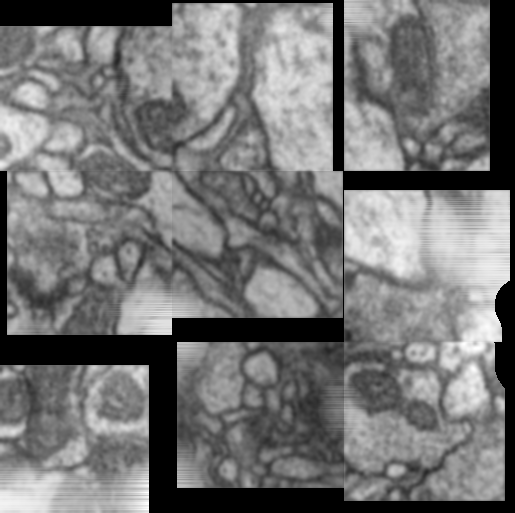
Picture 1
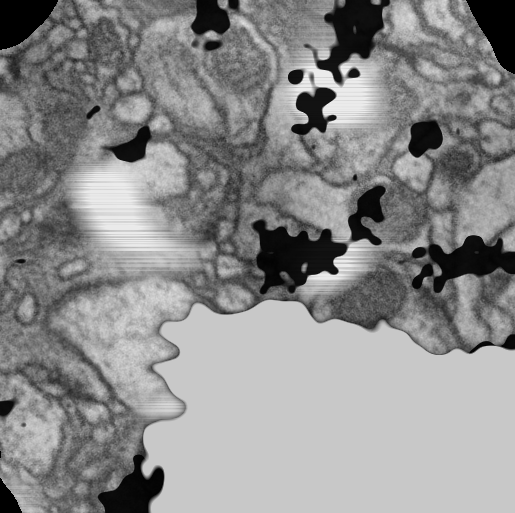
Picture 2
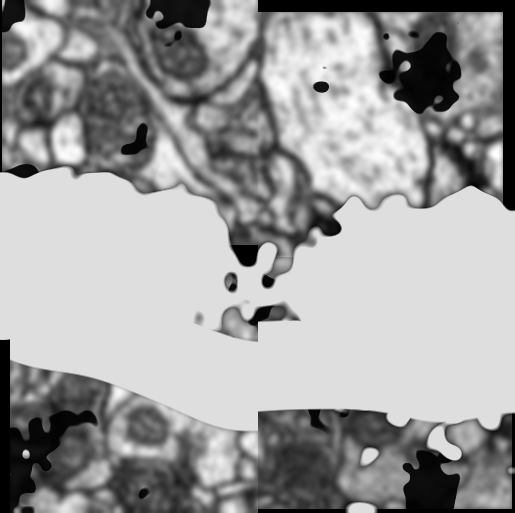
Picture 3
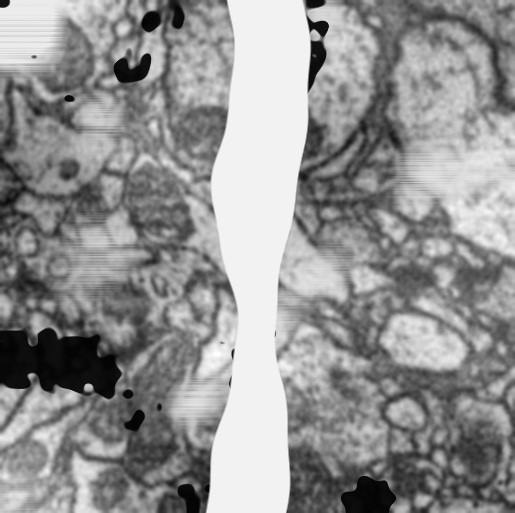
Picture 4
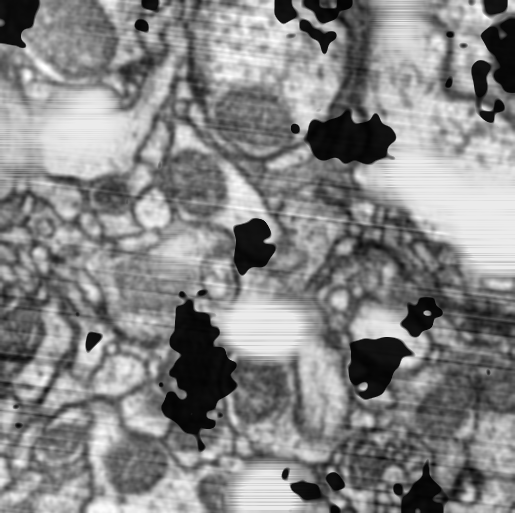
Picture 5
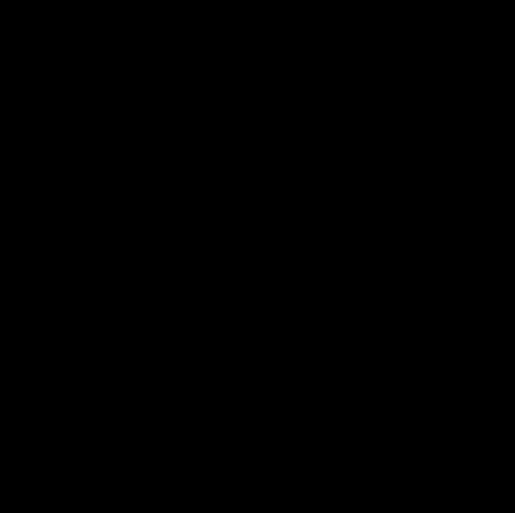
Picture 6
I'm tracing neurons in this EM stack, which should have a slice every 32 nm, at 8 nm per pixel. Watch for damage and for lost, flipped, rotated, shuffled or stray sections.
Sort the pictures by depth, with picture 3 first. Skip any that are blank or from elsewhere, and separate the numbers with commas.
3, 1, 4, 2, 5

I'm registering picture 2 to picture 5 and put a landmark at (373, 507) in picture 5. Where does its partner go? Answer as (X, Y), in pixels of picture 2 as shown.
(79, 10)

